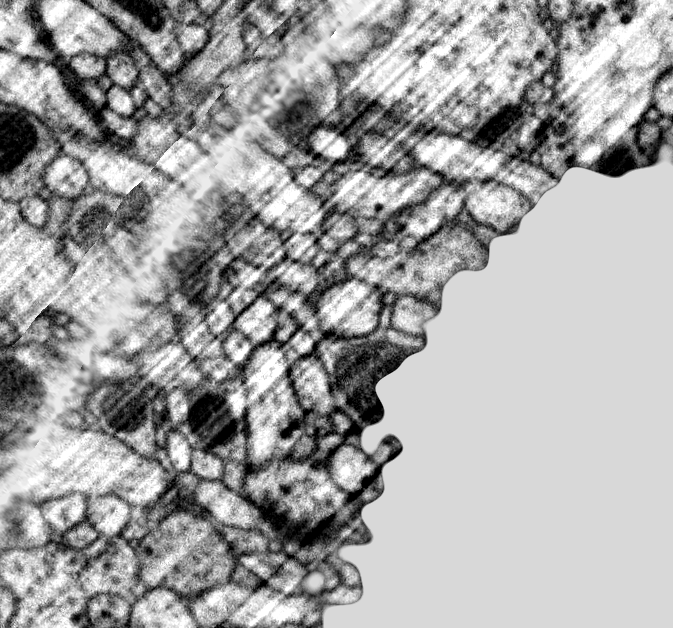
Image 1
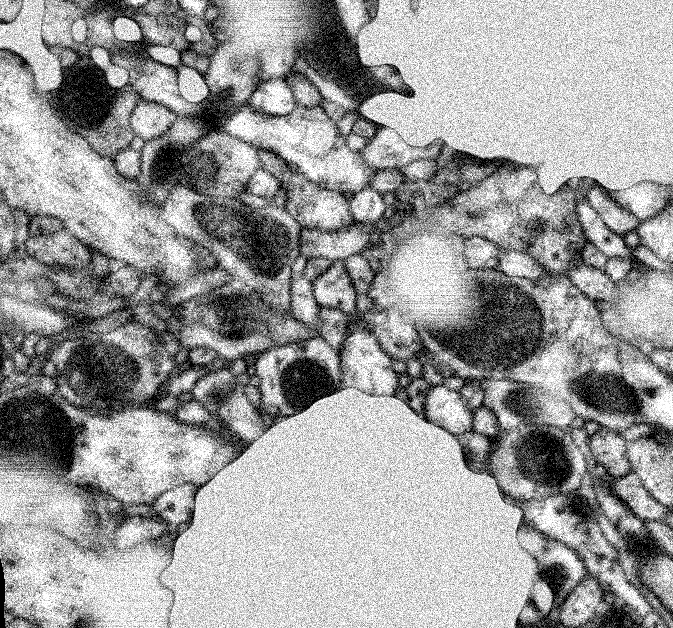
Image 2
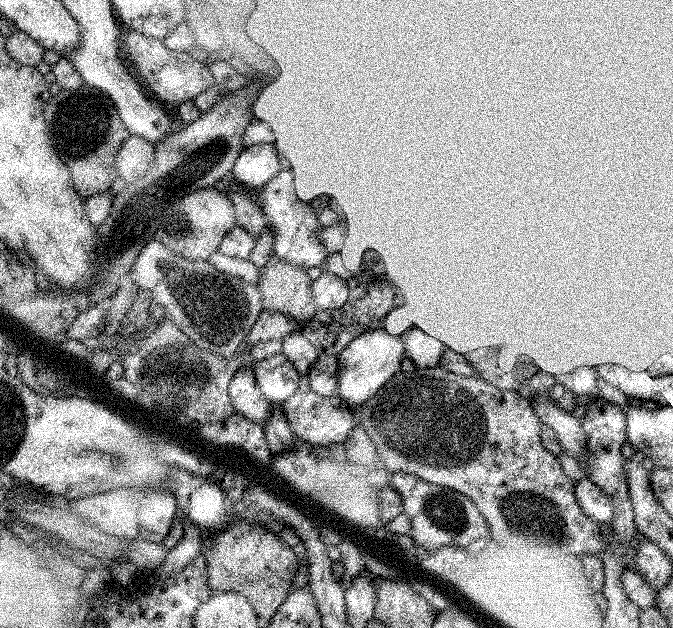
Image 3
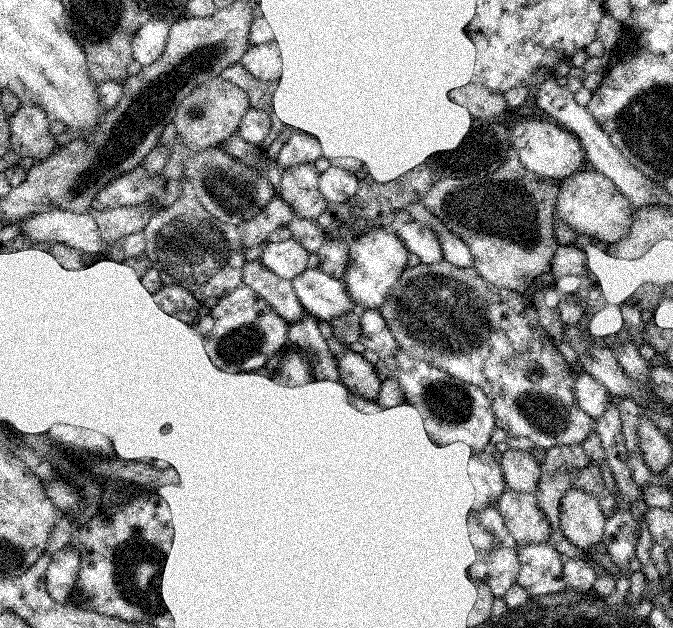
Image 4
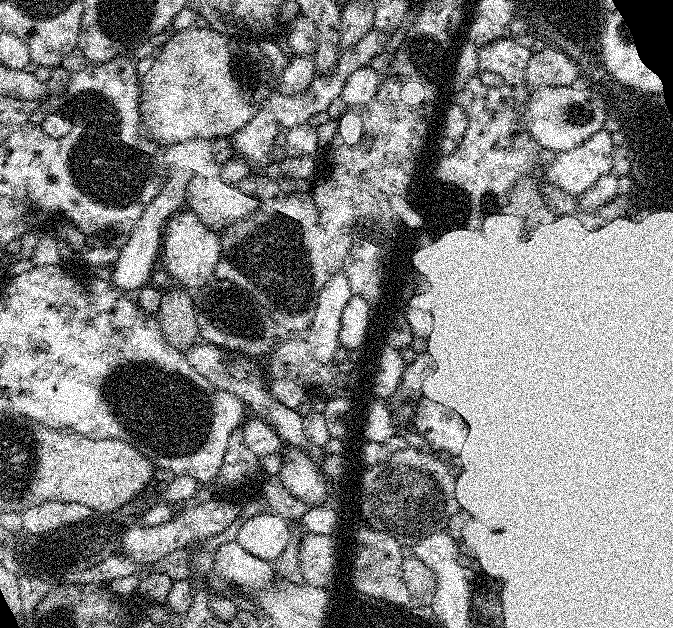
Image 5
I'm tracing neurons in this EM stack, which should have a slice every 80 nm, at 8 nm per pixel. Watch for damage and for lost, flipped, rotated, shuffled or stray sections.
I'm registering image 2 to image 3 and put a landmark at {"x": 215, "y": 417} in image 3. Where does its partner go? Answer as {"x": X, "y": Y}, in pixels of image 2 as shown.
{"x": 281, "y": 341}

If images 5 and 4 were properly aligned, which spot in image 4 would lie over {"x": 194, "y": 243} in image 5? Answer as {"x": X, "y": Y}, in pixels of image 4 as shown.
{"x": 549, "y": 157}

